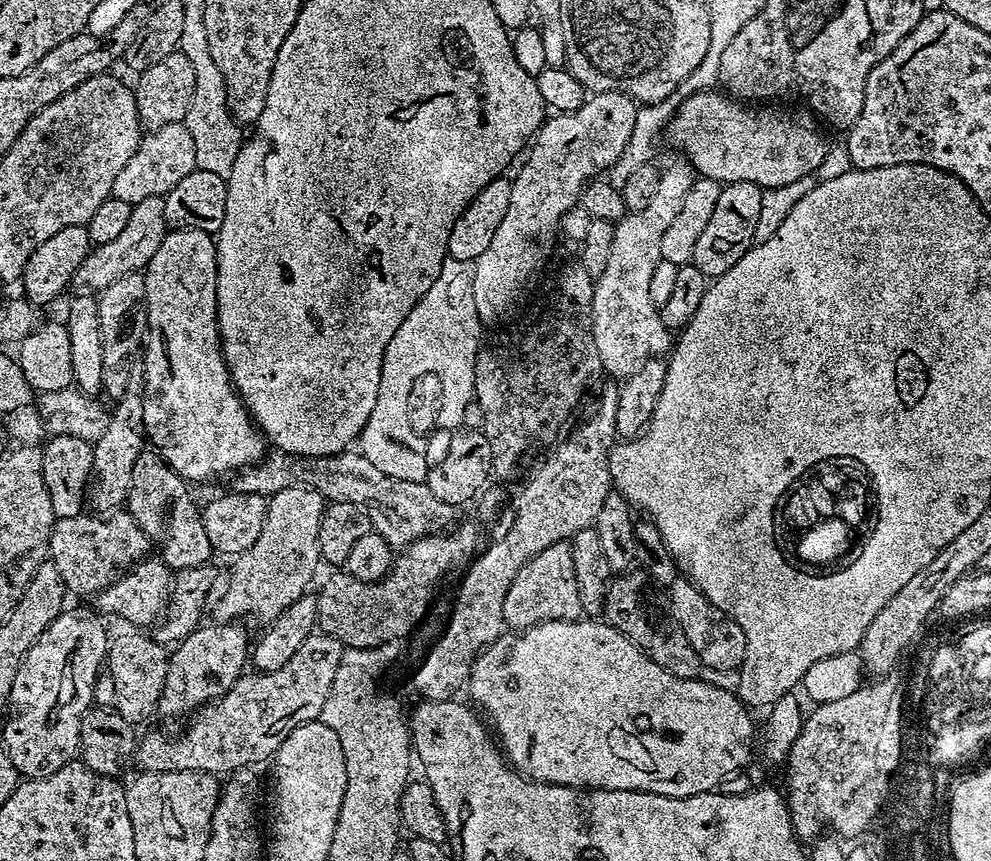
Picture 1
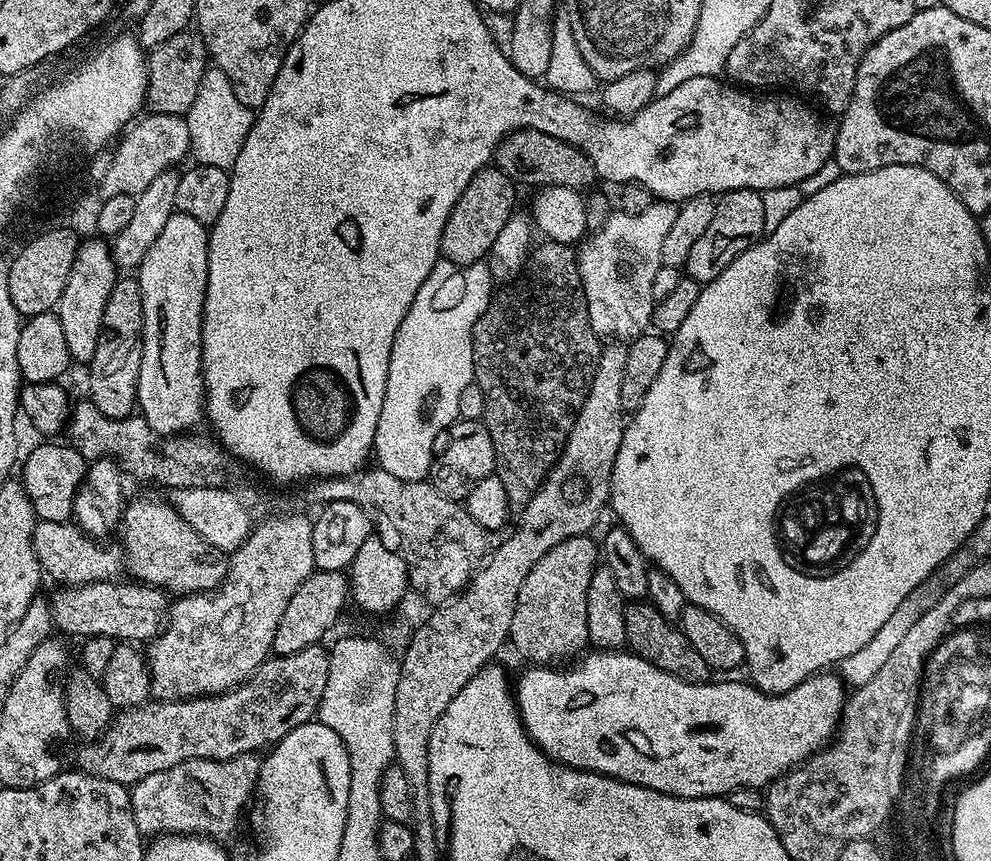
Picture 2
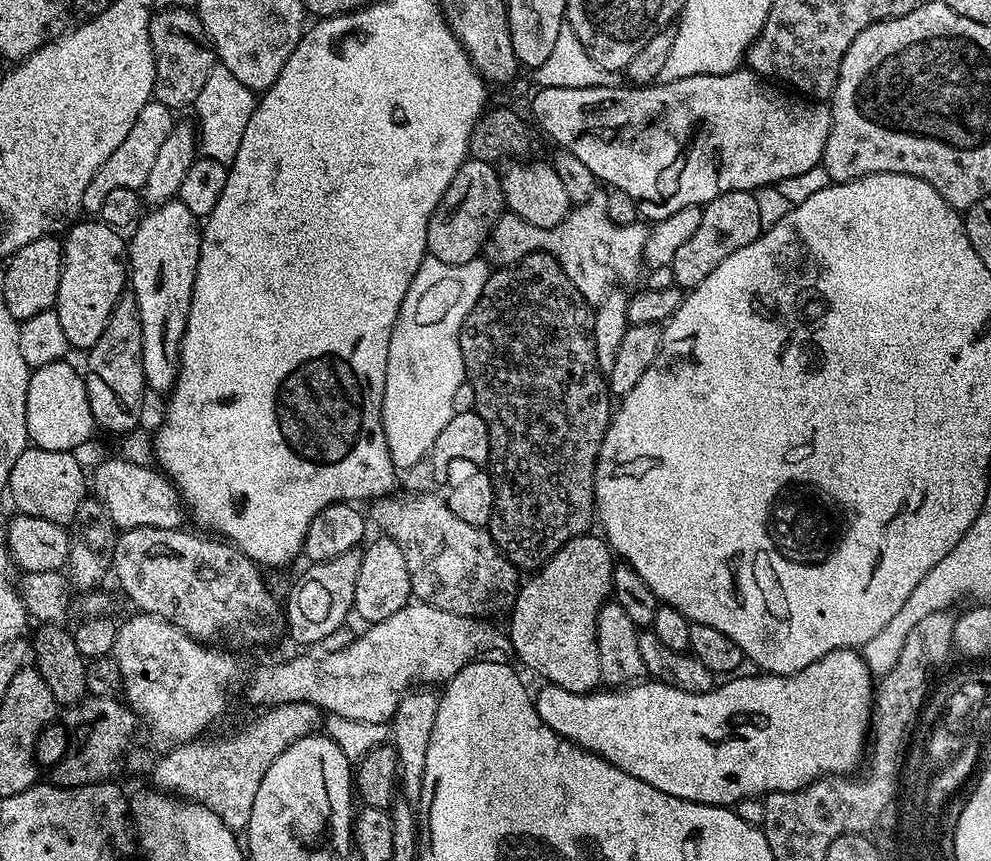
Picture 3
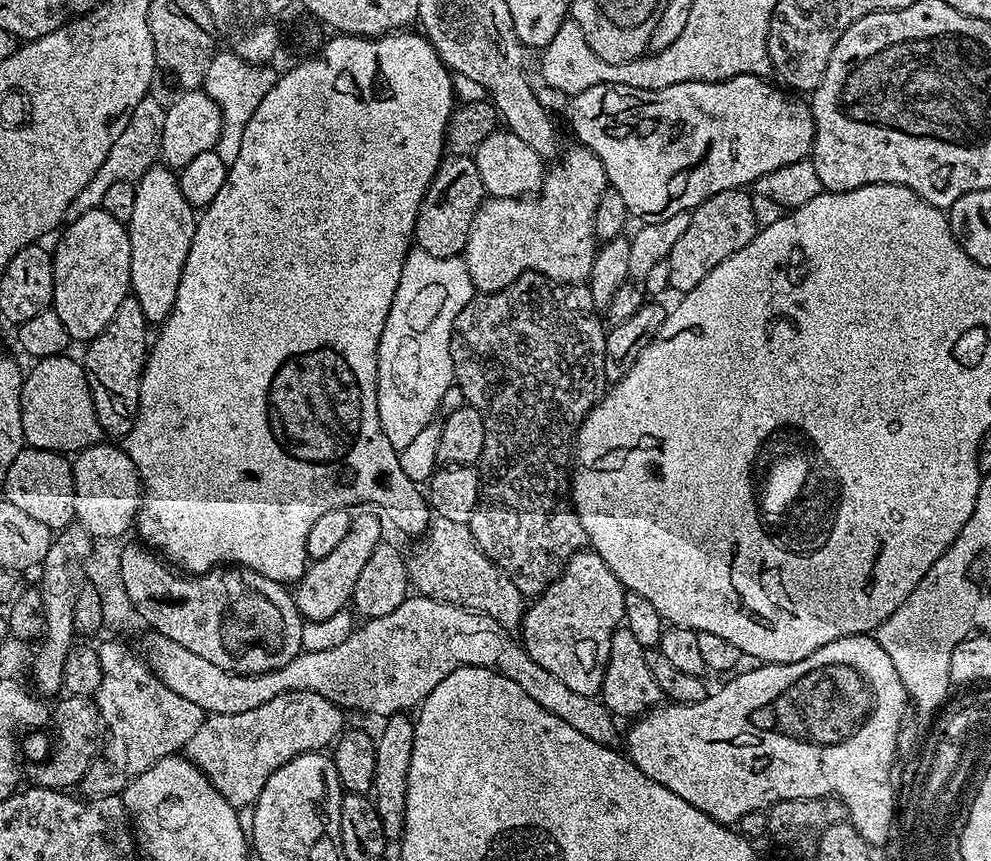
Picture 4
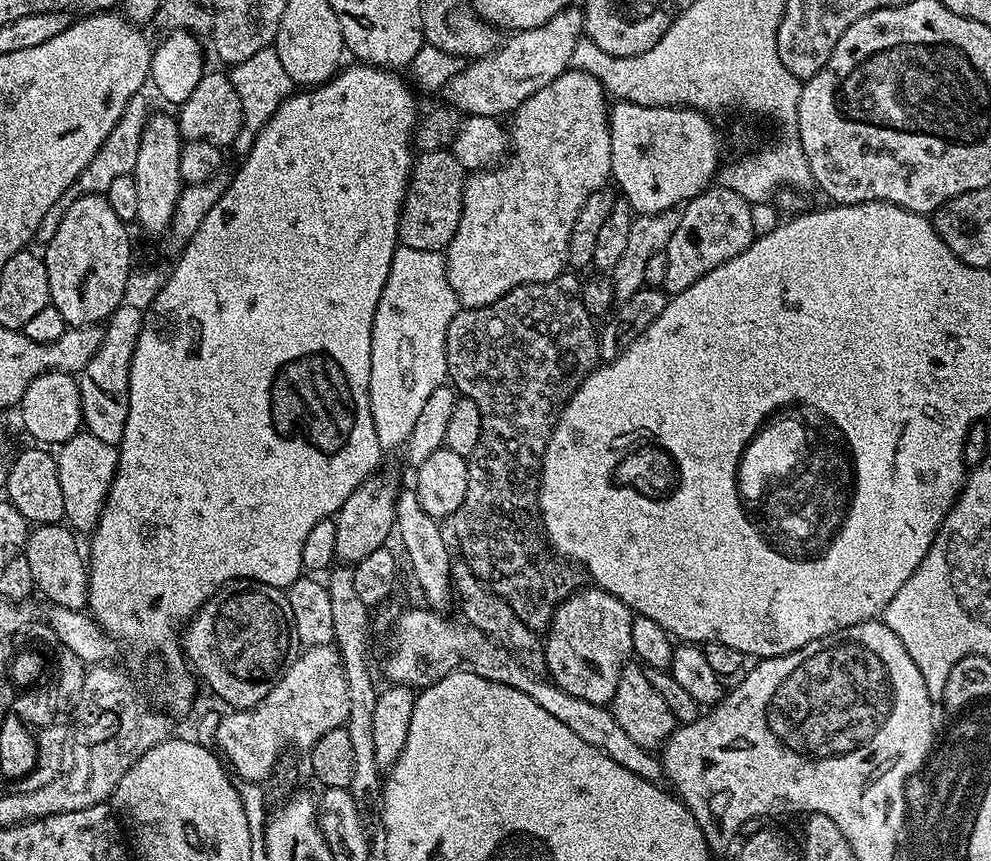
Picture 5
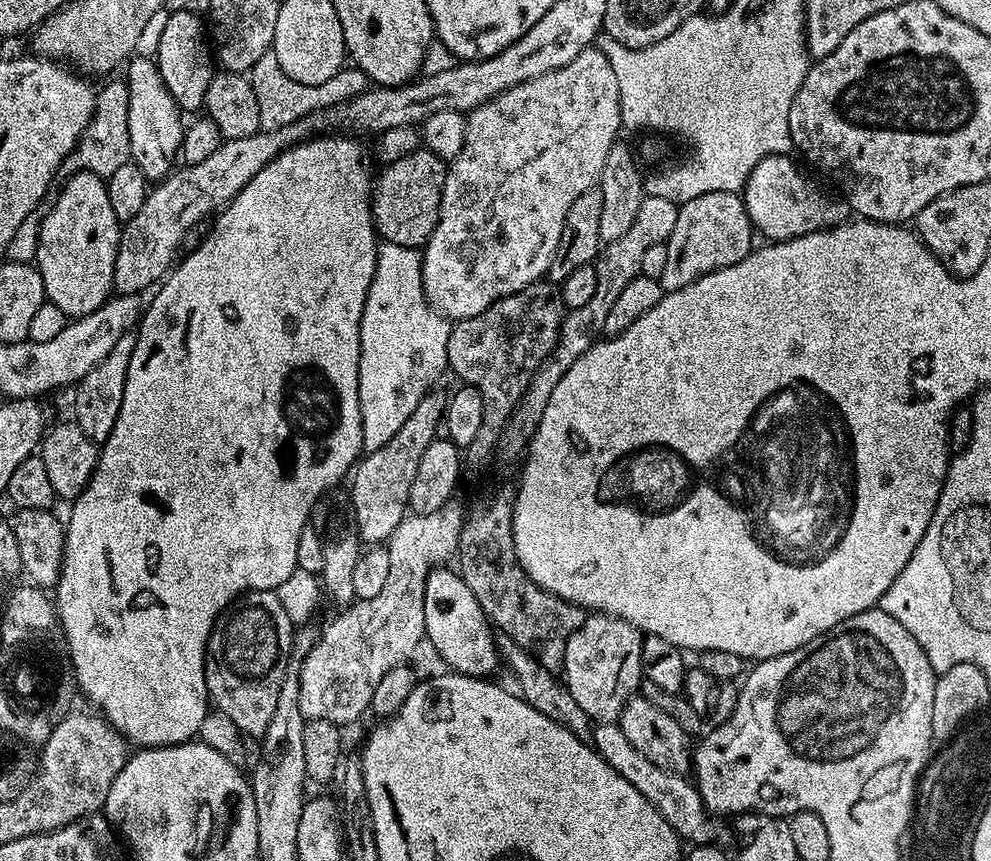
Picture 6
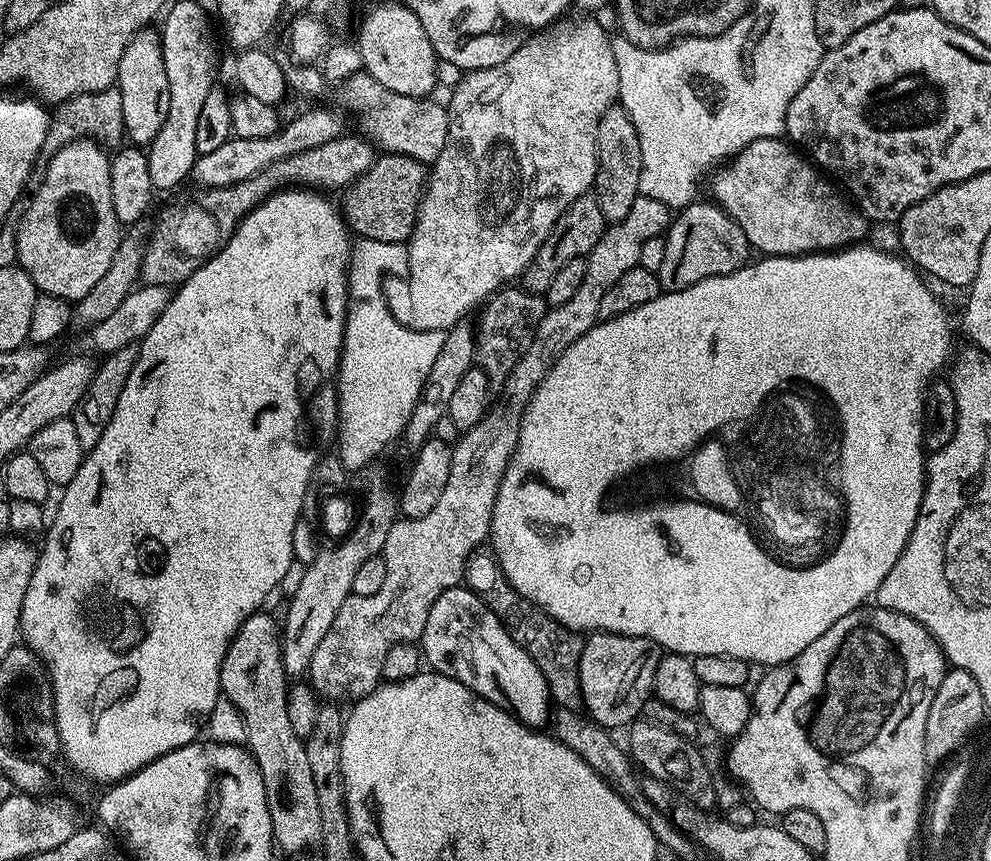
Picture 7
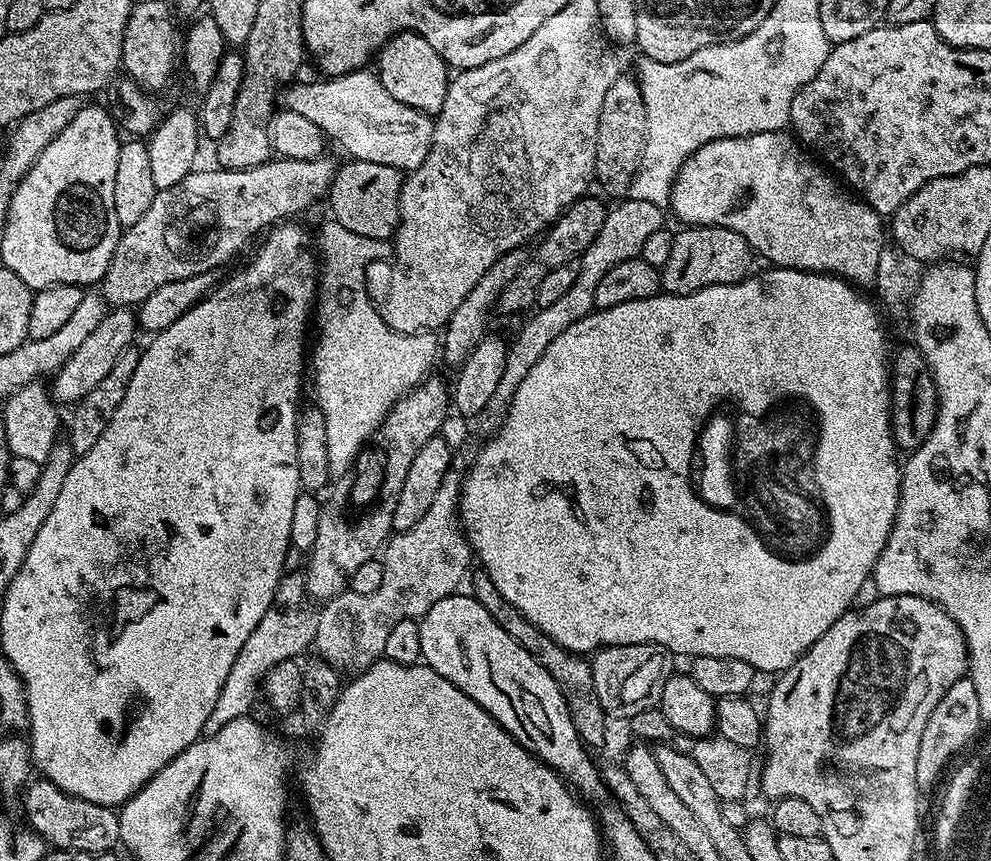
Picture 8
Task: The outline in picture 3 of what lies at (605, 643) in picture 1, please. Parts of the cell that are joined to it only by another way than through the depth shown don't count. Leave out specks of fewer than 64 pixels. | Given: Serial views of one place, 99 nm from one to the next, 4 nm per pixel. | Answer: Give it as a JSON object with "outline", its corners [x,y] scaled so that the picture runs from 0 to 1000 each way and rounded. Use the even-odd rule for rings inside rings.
{"outline":[[[847,753],[842,755],[838,760],[834,760],[829,764],[825,764],[821,769],[817,769],[817,774],[813,774],[813,778],[805,778],[801,783],[796,785],[780,785],[778,783],[756,783],[751,787],[745,787],[739,792],[733,792],[732,794],[720,797],[712,806],[692,806],[688,801],[683,799],[677,799],[671,794],[665,792],[642,792],[637,797],[627,798],[625,801],[609,801],[614,804],[605,804],[606,801],[598,801],[595,804],[576,804],[575,801],[567,801],[562,794],[550,793],[549,800],[544,805],[540,805],[539,812],[541,814],[541,823],[543,829],[547,834],[547,839],[551,839],[551,843],[555,843],[555,848],[559,848],[567,857],[571,857],[575,862],[579,862],[584,869],[590,869],[593,873],[603,876],[612,885],[616,885],[620,890],[624,890],[624,894],[632,894],[632,899],[636,899],[640,904],[644,904],[648,908],[652,908],[656,913],[660,913],[660,918],[668,918],[672,922],[680,922],[684,927],[689,929],[695,929],[696,931],[704,931],[705,934],[726,934],[728,936],[742,936],[747,929],[757,928],[759,926],[772,926],[777,920],[796,920],[797,918],[805,918],[806,915],[812,915],[814,911],[820,911],[822,906],[827,905],[832,899],[860,899],[865,894],[864,891],[869,891],[870,884],[874,878],[874,865],[878,859],[878,842],[880,840],[880,814],[882,812],[882,786],[879,777],[876,776],[876,770],[873,769],[871,761],[865,754],[862,753]]]}

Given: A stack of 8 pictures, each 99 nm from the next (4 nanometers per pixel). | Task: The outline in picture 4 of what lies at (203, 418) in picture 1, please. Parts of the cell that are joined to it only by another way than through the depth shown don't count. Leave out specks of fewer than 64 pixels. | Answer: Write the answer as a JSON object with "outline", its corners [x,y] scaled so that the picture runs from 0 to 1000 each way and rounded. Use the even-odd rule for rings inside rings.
{"outline":[[[164,189],[149,195],[136,216],[135,250],[127,261],[131,276],[131,339],[143,355],[150,377],[160,379],[174,364],[184,309],[188,309],[188,295],[192,295],[192,281],[196,281],[200,246],[184,230],[179,201]]]}

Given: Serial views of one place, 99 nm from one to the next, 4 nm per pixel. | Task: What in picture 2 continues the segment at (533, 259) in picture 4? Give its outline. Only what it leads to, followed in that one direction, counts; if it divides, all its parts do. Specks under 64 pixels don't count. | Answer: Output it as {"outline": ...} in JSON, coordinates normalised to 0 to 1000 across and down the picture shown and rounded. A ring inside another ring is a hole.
{"outline":[[[660,235],[643,251],[625,244],[619,245],[612,253],[610,260],[605,266],[598,268],[584,285],[581,308],[585,310],[585,336],[589,339],[590,351],[593,352],[593,368],[602,390],[634,397],[655,384],[660,357],[657,344],[660,318],[667,309],[668,280],[671,279],[676,262],[680,262],[682,244],[681,236]]]}

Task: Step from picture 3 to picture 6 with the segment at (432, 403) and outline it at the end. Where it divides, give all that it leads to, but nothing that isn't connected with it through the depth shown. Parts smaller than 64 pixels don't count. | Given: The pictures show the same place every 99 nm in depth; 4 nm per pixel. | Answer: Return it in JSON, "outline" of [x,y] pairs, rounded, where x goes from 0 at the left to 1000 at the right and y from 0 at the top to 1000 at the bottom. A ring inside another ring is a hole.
{"outline":[[[391,281],[382,285],[379,295],[379,312],[373,328],[371,345],[363,375],[363,447],[361,467],[365,476],[365,513],[367,525],[372,526],[390,518],[402,498],[414,485],[418,472],[437,449],[436,446],[452,427],[452,394],[456,376],[451,367],[441,362],[430,346],[426,332],[425,289],[402,286]]]}

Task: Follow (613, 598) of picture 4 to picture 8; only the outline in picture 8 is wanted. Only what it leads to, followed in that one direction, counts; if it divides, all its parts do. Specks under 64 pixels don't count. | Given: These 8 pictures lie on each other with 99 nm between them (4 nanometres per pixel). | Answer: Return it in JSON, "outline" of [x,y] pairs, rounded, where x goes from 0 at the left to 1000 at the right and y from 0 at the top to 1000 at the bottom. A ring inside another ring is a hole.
{"outline":[[[633,748],[604,754],[596,763],[595,770],[599,801],[603,806],[603,815],[607,815],[610,832],[619,837],[634,839],[640,829],[648,829],[648,825],[663,821],[669,797],[680,782],[678,767],[679,758],[666,748]]]}

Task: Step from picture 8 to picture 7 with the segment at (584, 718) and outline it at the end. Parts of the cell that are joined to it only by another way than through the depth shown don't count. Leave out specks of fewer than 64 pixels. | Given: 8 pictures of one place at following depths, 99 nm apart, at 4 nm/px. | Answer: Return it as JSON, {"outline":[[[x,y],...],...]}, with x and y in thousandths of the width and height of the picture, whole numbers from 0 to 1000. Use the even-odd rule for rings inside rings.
{"outline":[[[495,640],[477,641],[468,659],[467,677],[505,719],[515,741],[519,741],[521,748],[527,750],[527,755],[531,755],[535,764],[539,764],[543,778],[547,778],[547,787],[551,787],[553,793],[554,810],[564,821],[585,827],[589,821],[585,796],[585,765],[590,740],[586,735],[578,734],[576,729],[548,711],[542,702],[523,690],[523,685],[515,681],[511,667],[505,661],[505,655]]]}

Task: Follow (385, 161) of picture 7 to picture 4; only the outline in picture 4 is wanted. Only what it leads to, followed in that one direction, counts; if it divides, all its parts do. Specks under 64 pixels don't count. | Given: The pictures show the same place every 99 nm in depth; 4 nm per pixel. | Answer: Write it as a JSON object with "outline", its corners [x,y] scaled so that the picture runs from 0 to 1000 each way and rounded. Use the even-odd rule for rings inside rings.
{"outline":[[[449,180],[420,250],[419,287],[438,295],[438,300],[464,297],[474,276],[478,249],[482,249],[489,231],[486,206],[477,182]]]}

